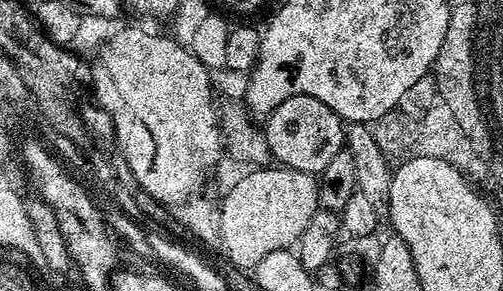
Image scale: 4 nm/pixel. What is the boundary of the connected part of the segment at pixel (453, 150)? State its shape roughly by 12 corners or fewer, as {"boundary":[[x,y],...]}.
{"boundary":[[433,74],[370,125],[391,162],[479,154]]}

